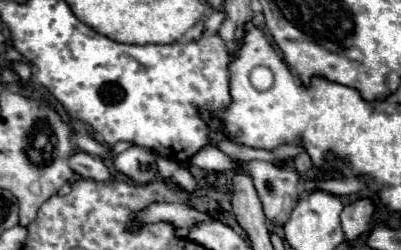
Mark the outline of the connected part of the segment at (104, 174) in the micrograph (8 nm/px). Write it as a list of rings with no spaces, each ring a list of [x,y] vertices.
[[[78,152],[70,158],[70,168],[80,174],[82,178],[92,178],[98,182],[110,182],[114,180],[112,172],[108,170],[108,166],[104,164],[102,158],[98,156],[90,156],[86,152]]]

